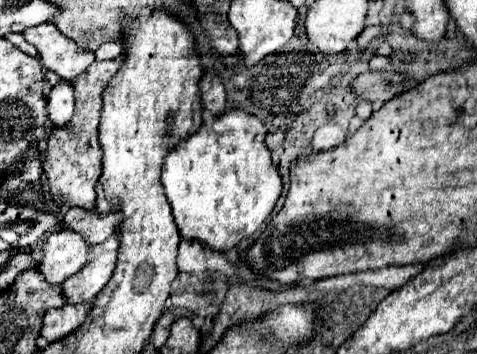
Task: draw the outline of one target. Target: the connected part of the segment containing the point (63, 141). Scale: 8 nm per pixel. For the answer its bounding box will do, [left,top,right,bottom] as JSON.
[45,58,121,210]

